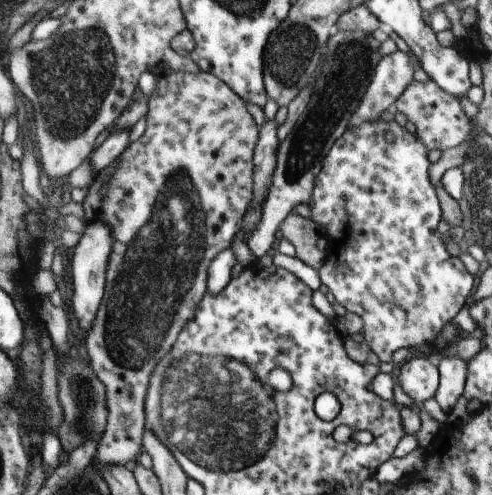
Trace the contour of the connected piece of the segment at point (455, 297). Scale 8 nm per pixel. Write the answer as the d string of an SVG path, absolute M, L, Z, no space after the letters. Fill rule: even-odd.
M377 120L375 123L351 124L349 128L333 143L327 156L322 162L319 174L314 177L312 186L311 202L308 205L313 222L317 223L321 234L327 239L327 247L324 250L325 260L319 267L319 280L327 286L328 291L333 294L333 298L346 311L355 313L362 320L362 329L360 332L373 354L377 356L380 362L391 362L391 354L397 348L413 348L413 346L423 345L423 342L434 342L435 336L445 322L451 321L451 318L461 310L469 296L469 286L473 288L473 278L463 266L458 258L451 258L447 250L443 248L442 240L439 240L437 234L437 222L439 222L439 205L431 181L428 179L429 162L425 158L425 145L419 142L413 134L409 134L405 128L397 126L395 122L384 122Z

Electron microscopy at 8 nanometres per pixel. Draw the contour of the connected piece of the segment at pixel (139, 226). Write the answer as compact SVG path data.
M173 71L155 77L156 85L152 94L148 96L148 112L144 116L146 120L145 131L136 142L129 144L129 146L127 145L119 155L120 159L117 162L117 169L109 179L107 194L95 214L97 219L101 219L110 228L113 239L110 257L108 258L104 274L102 300L95 313L94 321L86 332L85 339L85 348L89 353L93 372L96 372L101 384L104 384L104 389L107 393L108 423L100 436L96 454L93 458L94 464L90 465L93 472L98 476L100 476L98 472L111 463L125 467L131 464L131 462L136 461L140 448L143 445L143 432L146 427L145 400L149 380L151 380L161 360L165 359L170 353L182 329L185 328L189 320L194 318L194 313L198 309L200 300L204 298L207 292L207 272L209 266L221 251L229 249L229 244L231 244L235 232L241 226L241 220L243 220L243 214L245 214L245 210L249 206L249 200L252 200L251 168L254 168L254 164L251 164L251 152L255 152L255 140L258 138L257 128L253 124L253 118L245 110L245 104L237 98L236 93L224 81L203 71L194 73Z

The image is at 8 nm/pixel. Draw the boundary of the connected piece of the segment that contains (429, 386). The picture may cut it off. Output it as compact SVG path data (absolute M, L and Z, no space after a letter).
M427 358L405 360L397 374L403 392L420 403L433 397L437 388L437 369Z

